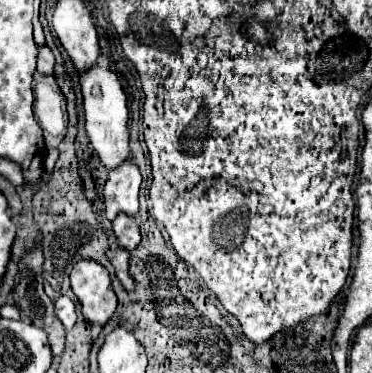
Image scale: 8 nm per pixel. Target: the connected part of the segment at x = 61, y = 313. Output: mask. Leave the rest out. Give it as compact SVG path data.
M58 297L56 303L54 303L54 311L56 311L56 317L62 321L62 325L66 327L66 331L72 329L72 325L76 323L76 311L74 311L74 303L70 297Z

